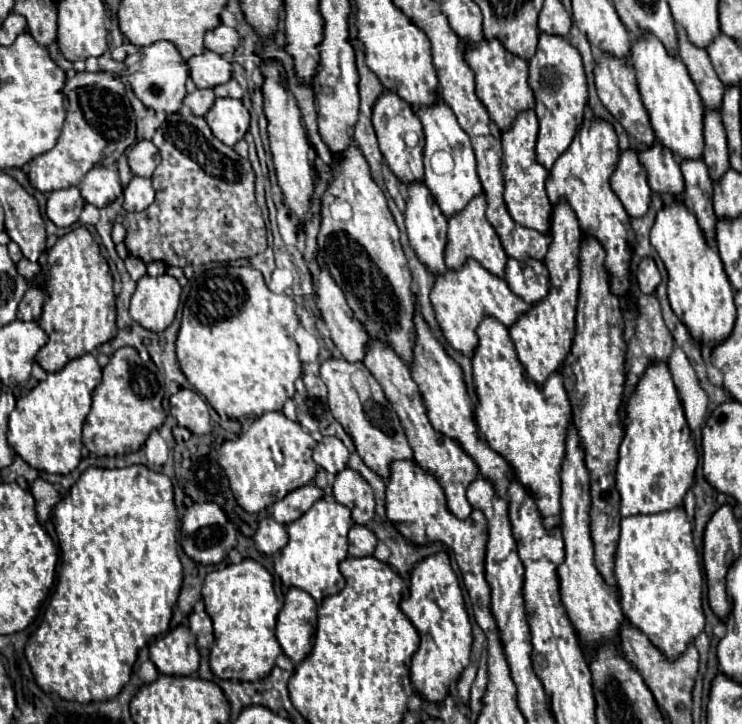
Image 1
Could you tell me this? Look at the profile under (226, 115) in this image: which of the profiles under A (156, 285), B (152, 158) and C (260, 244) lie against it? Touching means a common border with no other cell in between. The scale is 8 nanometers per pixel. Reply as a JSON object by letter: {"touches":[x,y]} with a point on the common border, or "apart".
{"A":"apart","B":"apart","C":{"touches":[214,134]}}

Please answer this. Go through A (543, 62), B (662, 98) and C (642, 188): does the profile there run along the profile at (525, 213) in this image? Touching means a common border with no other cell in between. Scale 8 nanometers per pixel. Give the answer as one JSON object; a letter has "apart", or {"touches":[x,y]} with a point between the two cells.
{"A":{"touches":[536,141]},"B":"apart","C":"apart"}

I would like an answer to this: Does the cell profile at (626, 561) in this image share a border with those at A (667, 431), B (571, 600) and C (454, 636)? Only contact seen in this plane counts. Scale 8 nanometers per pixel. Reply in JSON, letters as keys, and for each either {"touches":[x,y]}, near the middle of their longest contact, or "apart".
{"A":{"touches":[653,513]},"B":{"touches":[620,604]},"C":"apart"}

